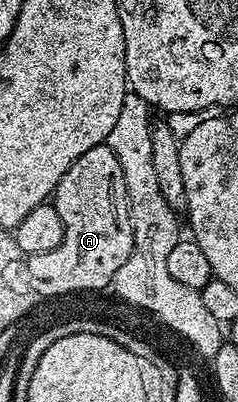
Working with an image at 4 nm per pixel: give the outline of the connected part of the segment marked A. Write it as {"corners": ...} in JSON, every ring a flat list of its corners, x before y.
{"corners":[[107,145,94,146,85,152,61,176,55,186,53,205,61,216,63,239,53,252,41,252,26,259,25,271,34,275,35,286,48,291,71,290,82,287,86,292,103,290,112,285,125,260,133,252,131,210,127,206,125,176,117,156]]}

